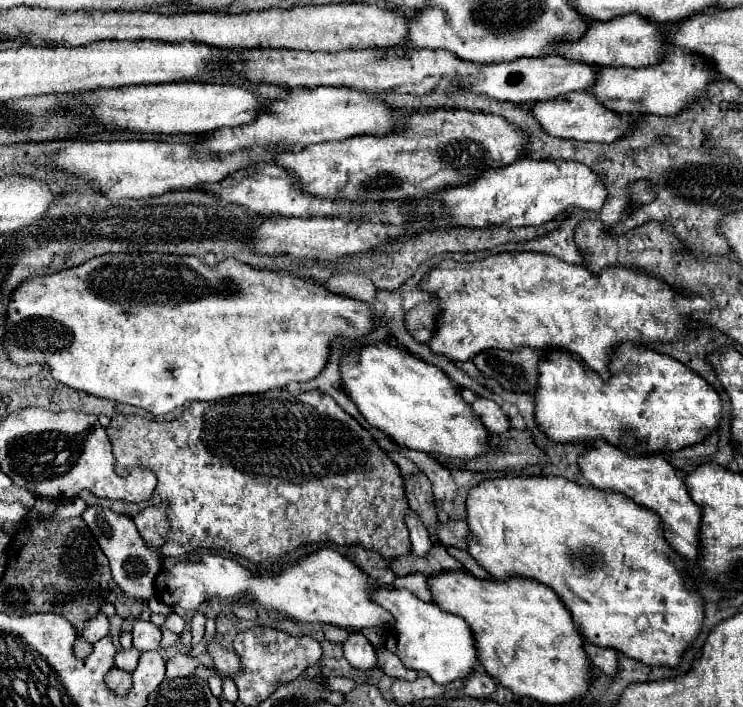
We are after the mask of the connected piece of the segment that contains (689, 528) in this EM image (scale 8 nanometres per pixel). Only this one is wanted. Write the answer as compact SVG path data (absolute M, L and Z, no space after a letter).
M596 440L592 442L580 456L578 456L578 466L584 476L584 480L600 490L616 490L626 494L630 500L634 500L638 506L644 506L658 514L664 536L668 538L668 544L672 550L676 550L680 556L694 560L698 556L698 526L700 526L700 508L692 502L690 494L686 492L684 480L676 474L676 470L662 460L658 454L650 456L628 456L616 446Z

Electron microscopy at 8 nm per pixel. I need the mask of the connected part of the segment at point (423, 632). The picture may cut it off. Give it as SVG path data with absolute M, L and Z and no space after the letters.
M378 586L372 592L372 600L386 608L394 618L392 632L396 634L396 654L404 666L428 674L436 684L464 680L474 670L474 636L460 616L448 614L434 602L422 602L412 592L398 590L394 586Z

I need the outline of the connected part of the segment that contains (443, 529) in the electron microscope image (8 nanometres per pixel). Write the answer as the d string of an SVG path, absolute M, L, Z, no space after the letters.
M448 518L446 524L438 520L436 536L444 546L456 546L456 548L466 550L466 534L468 534L466 530L468 530L468 524L464 520Z

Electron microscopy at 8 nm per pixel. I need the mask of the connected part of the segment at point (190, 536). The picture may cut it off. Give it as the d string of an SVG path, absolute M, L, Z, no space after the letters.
M268 390L264 394L244 394L244 396L232 396L216 402L192 402L180 418L174 418L170 422L154 422L146 420L142 416L132 414L118 414L112 418L110 426L106 428L108 438L114 448L116 456L116 472L128 474L128 464L132 468L148 468L156 474L158 486L154 490L154 496L148 500L148 504L158 504L160 500L170 500L172 506L172 528L166 535L162 546L164 556L182 556L186 552L192 552L194 548L208 548L208 550L226 550L238 556L248 558L254 564L262 562L274 562L276 558L290 554L290 550L296 550L304 544L316 544L316 542L332 542L338 546L350 546L350 544L362 544L368 550L378 552L382 558L390 560L400 554L408 554L412 550L408 528L404 524L404 516L408 510L408 500L404 492L404 480L400 474L400 468L386 456L386 452L374 442L374 438L364 430L350 414L346 414L332 396L324 396L322 392L300 392L292 394L290 390Z

